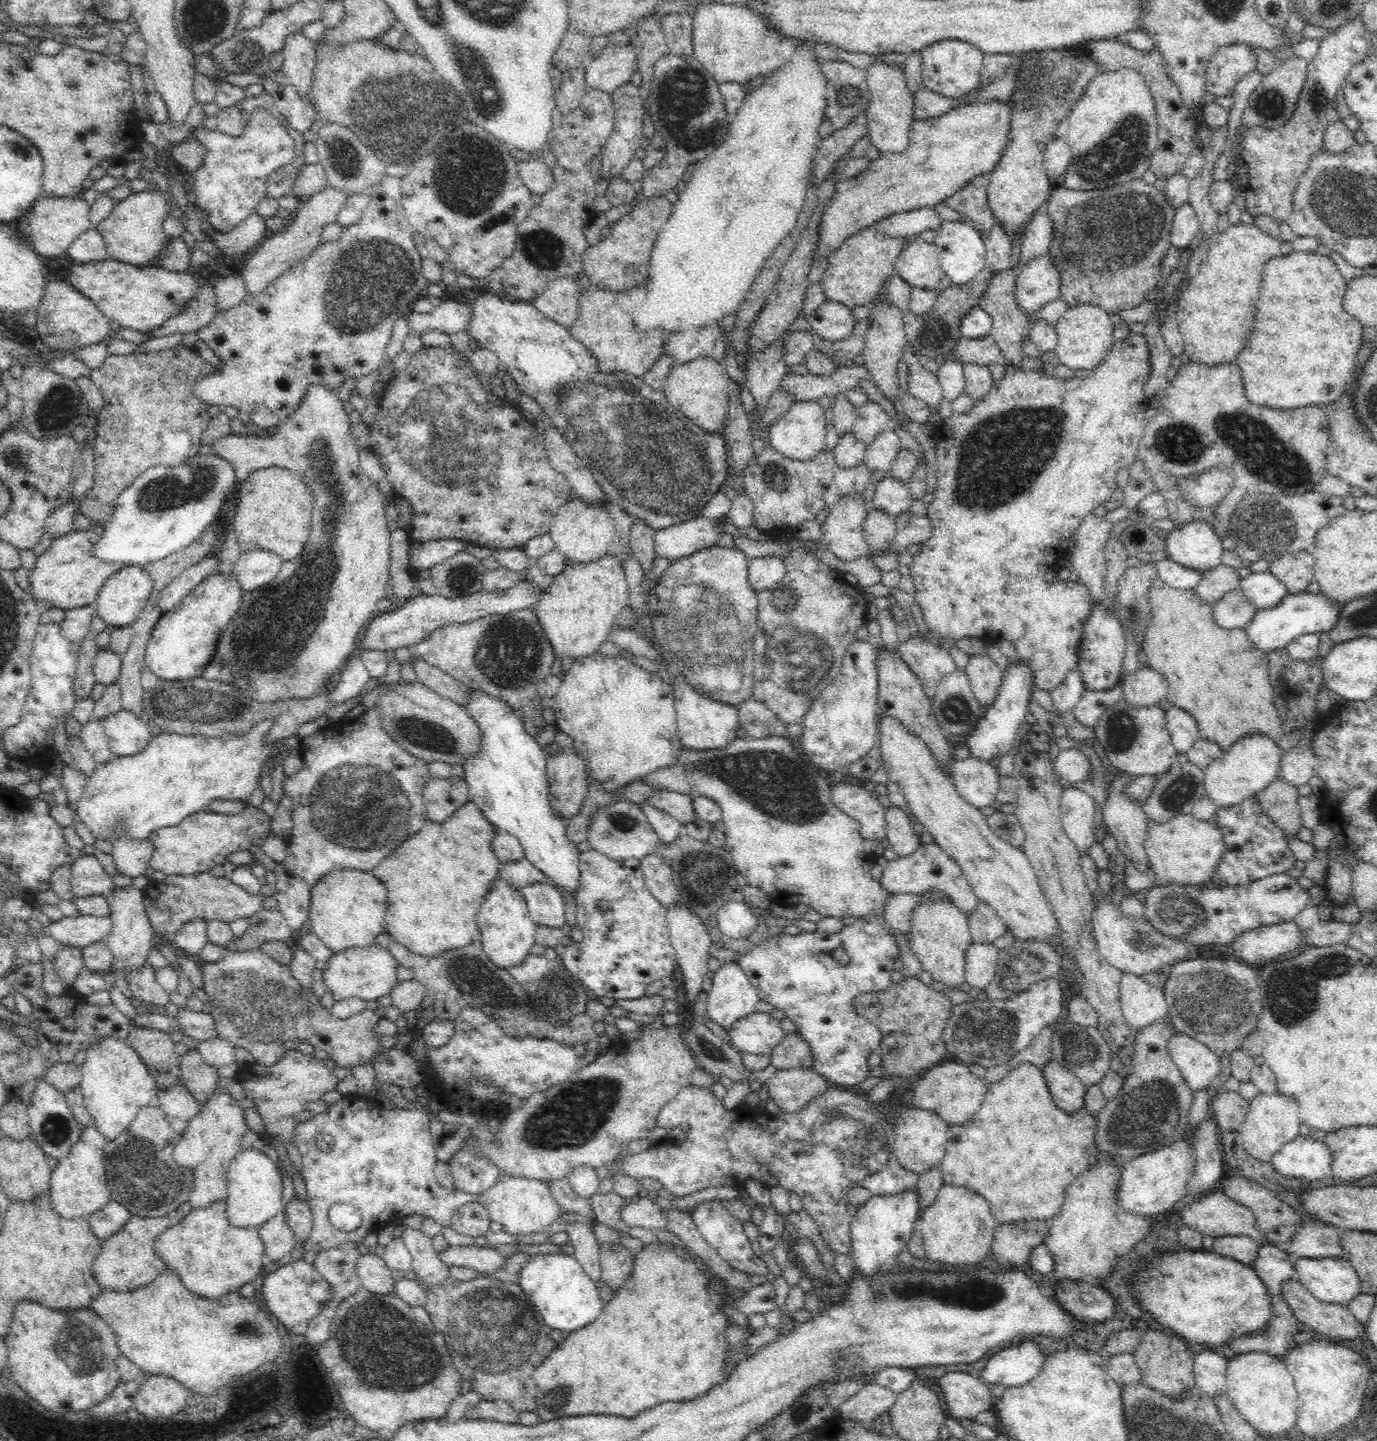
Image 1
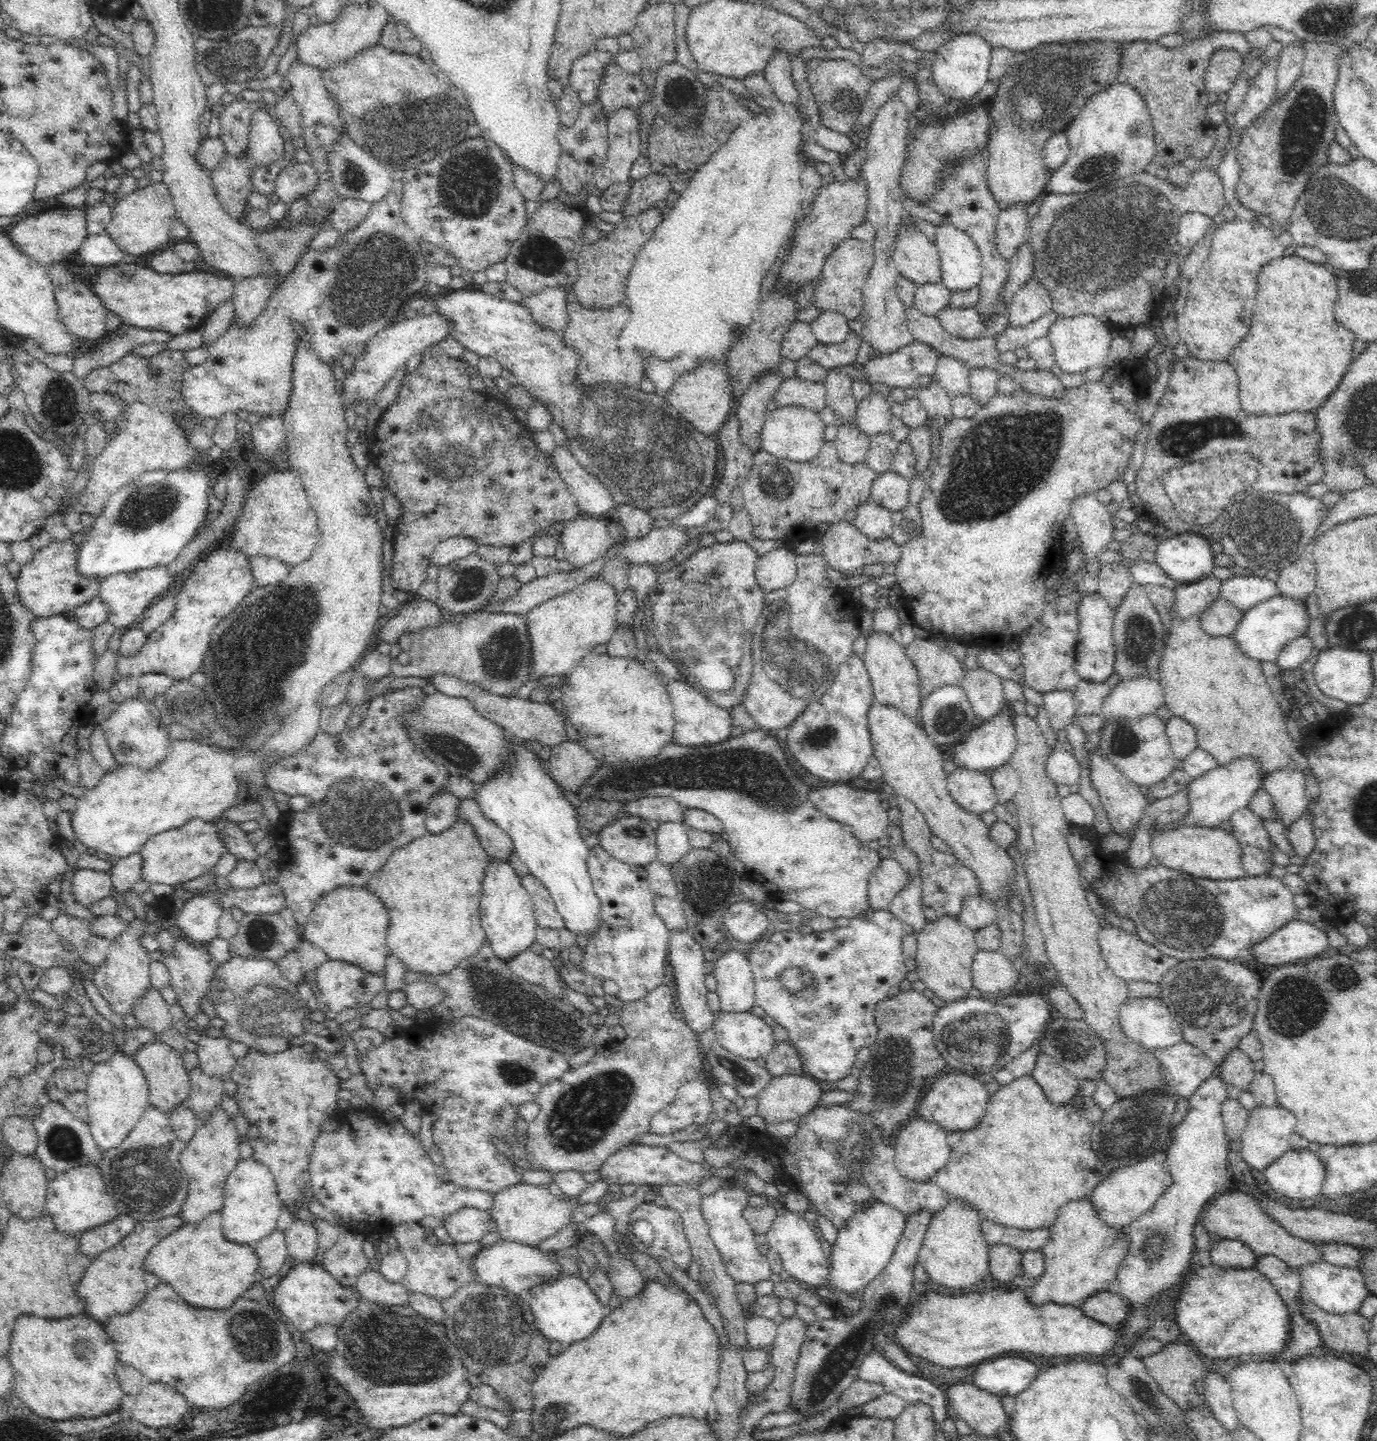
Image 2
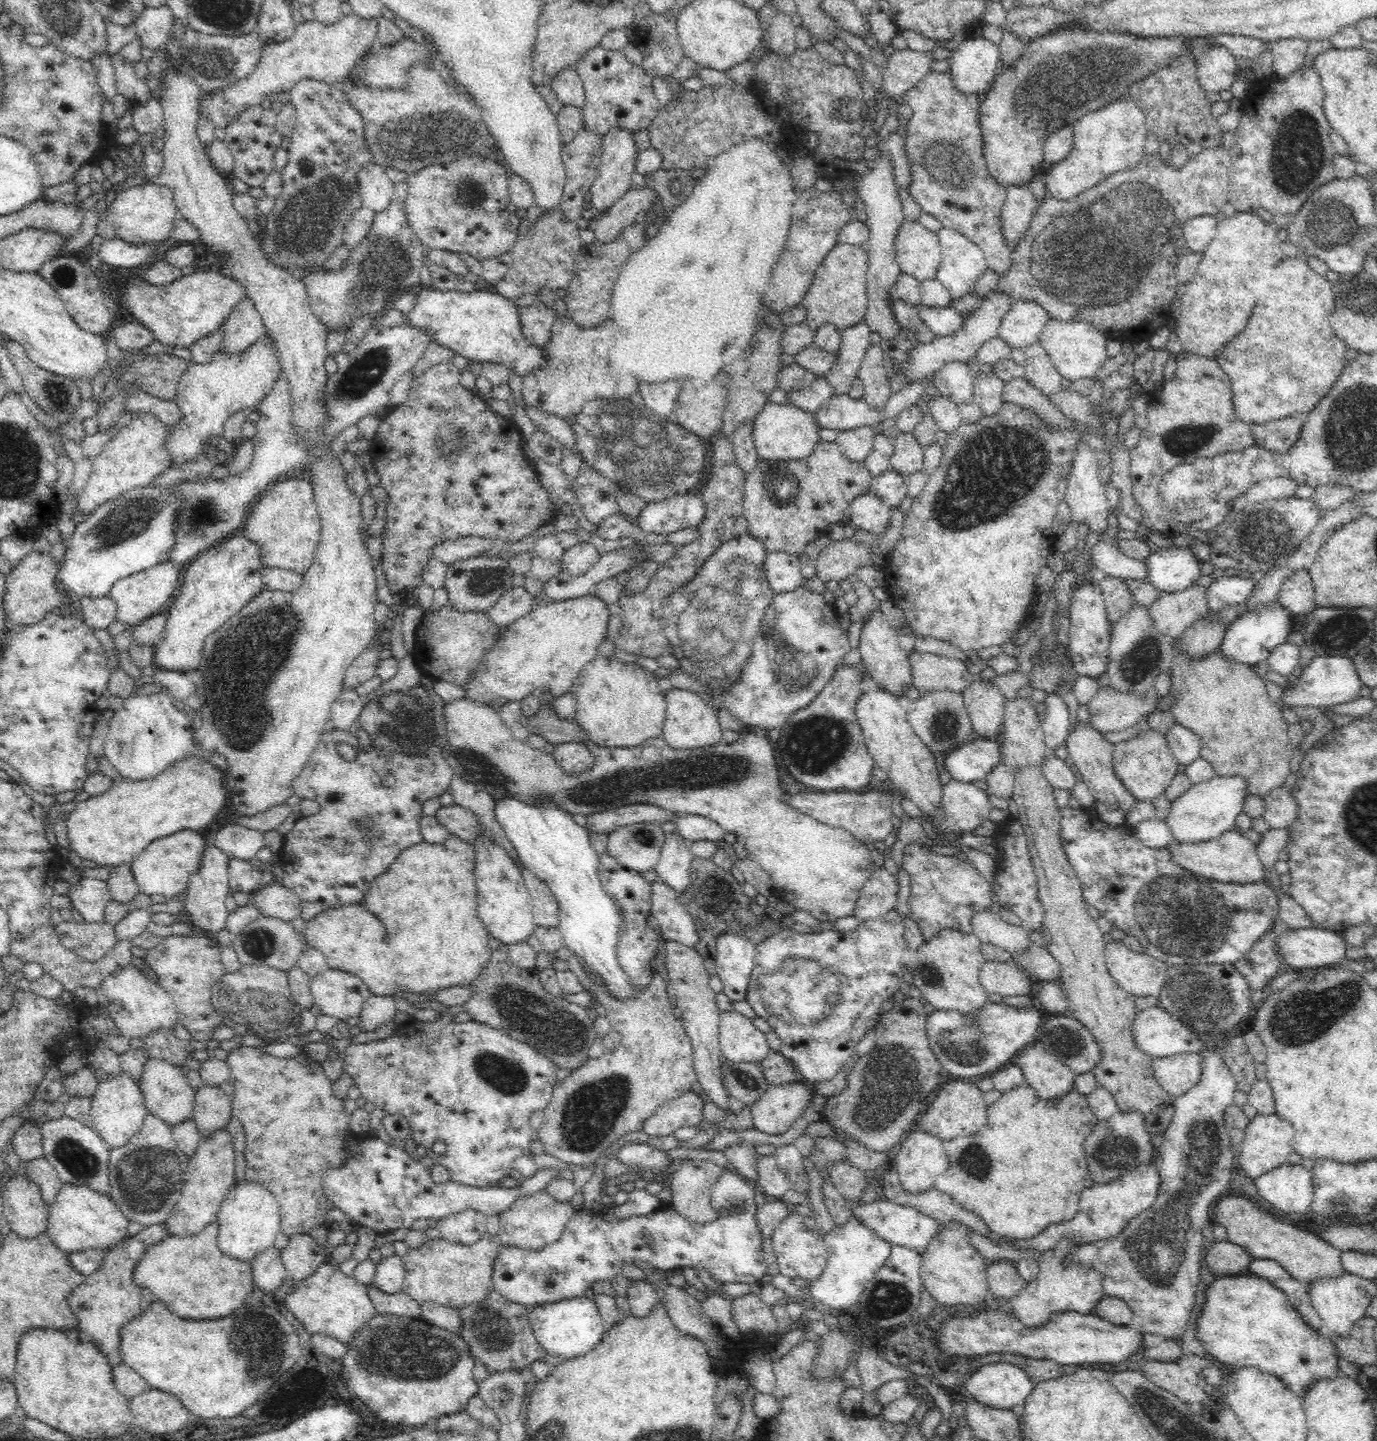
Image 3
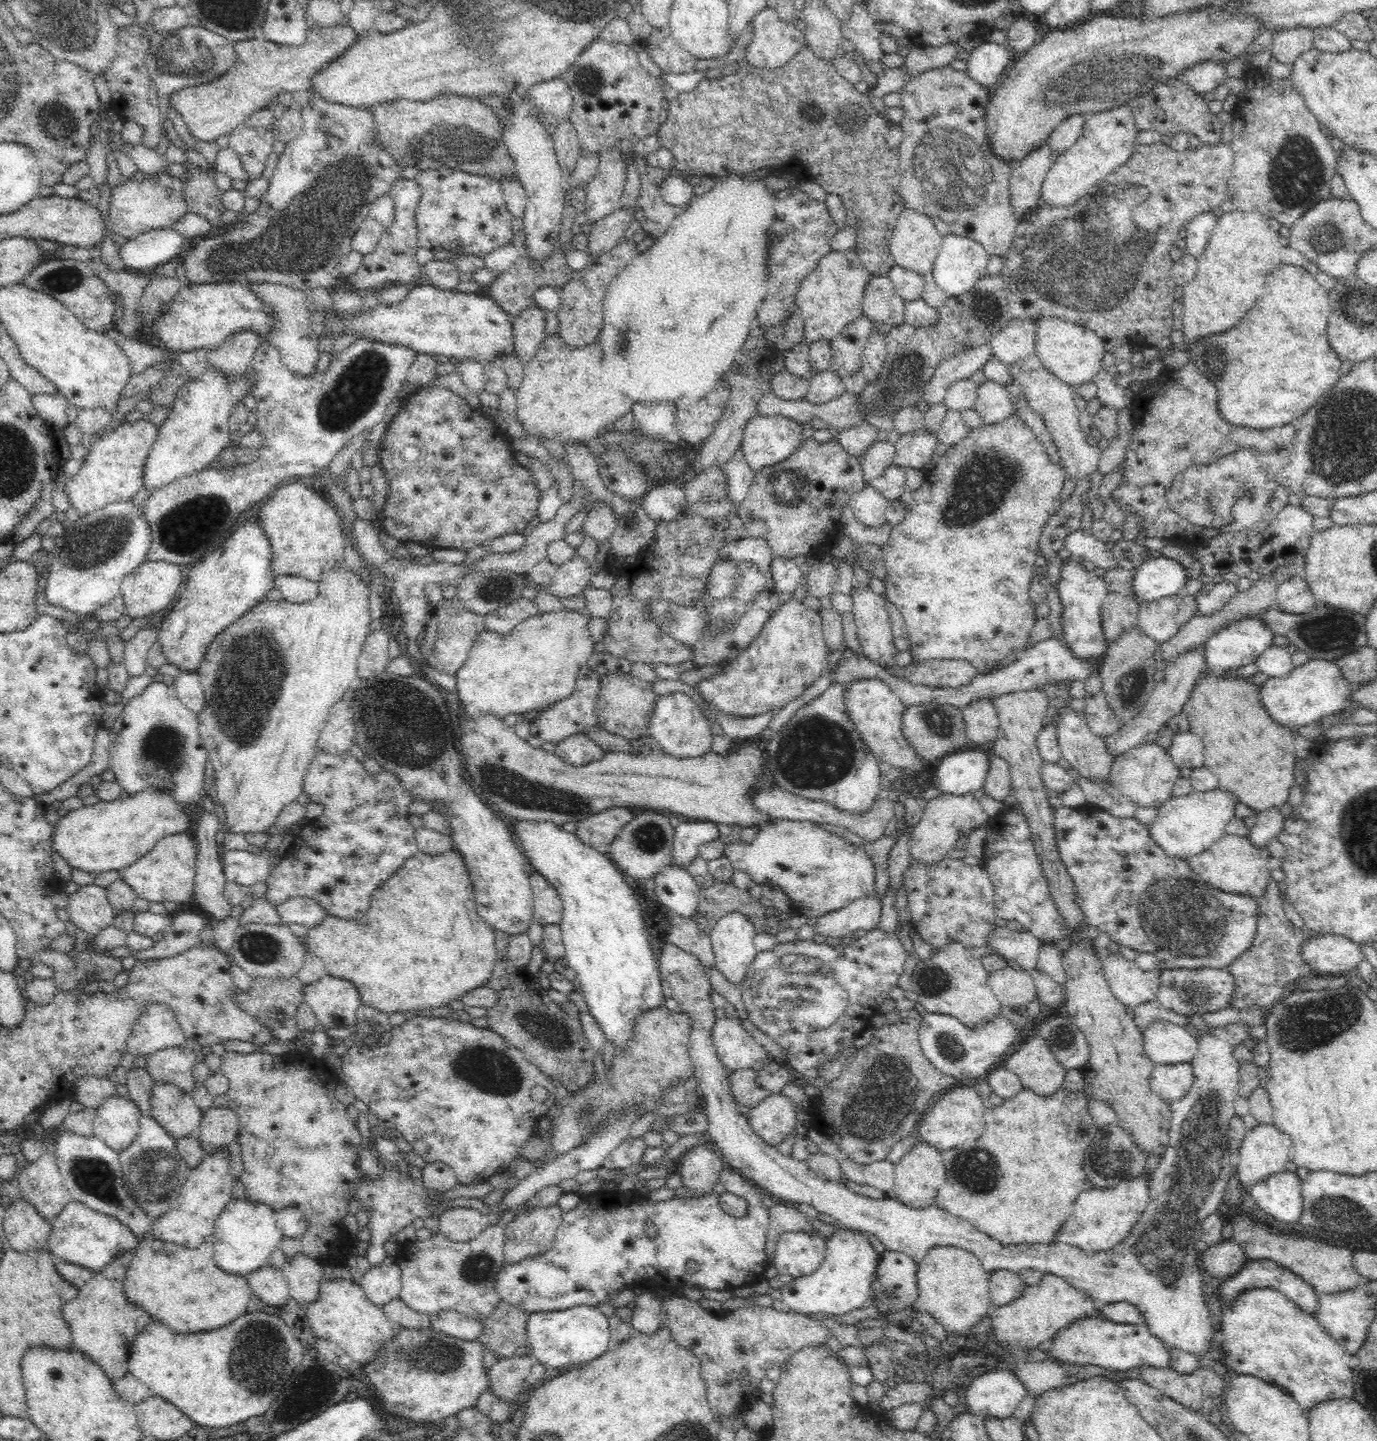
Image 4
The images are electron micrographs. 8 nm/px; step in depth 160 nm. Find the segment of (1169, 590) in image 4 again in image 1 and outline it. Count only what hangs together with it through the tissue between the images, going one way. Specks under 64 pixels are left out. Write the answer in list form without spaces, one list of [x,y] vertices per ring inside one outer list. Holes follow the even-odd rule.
[[[1205,520],[1189,522],[1182,525],[1178,529],[1168,530],[1165,538],[1167,558],[1182,565],[1182,567],[1196,570],[1198,573],[1210,571],[1221,564],[1223,553],[1221,537],[1216,534],[1216,531]]]

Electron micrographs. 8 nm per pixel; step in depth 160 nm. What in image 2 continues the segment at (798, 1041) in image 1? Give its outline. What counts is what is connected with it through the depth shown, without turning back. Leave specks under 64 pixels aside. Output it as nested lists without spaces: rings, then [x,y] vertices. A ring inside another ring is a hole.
[[[790,1042],[775,1043],[773,1050],[765,1057],[765,1061],[765,1067],[772,1077],[804,1074],[798,1049]]]

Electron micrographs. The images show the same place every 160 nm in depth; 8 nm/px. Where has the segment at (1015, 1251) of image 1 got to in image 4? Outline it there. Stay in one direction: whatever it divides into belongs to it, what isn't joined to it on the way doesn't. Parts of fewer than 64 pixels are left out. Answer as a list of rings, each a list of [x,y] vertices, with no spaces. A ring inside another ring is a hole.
[[[1004,1269],[990,1272],[988,1282],[991,1307],[1010,1304],[1026,1287],[1018,1274]]]

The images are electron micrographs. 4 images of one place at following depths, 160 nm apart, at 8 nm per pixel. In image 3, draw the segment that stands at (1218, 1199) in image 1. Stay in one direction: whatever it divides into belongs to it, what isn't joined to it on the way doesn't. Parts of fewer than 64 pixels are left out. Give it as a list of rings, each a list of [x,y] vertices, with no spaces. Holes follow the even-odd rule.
[[[1228,1193],[1213,1210],[1213,1223],[1219,1222],[1226,1228],[1228,1241],[1244,1247],[1254,1259],[1279,1262],[1298,1282],[1308,1287],[1318,1278],[1334,1278],[1345,1270],[1340,1264],[1342,1251],[1318,1237],[1312,1230],[1290,1226],[1256,1207],[1255,1200],[1242,1193]]]

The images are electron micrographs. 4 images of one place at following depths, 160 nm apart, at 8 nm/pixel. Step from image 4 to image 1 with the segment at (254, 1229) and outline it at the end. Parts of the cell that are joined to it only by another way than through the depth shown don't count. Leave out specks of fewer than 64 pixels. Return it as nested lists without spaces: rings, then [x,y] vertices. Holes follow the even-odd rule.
[[[246,1148],[238,1151],[227,1172],[226,1214],[228,1222],[232,1226],[238,1228],[260,1227],[266,1220],[283,1212],[283,1179],[278,1172],[274,1162],[262,1151]]]

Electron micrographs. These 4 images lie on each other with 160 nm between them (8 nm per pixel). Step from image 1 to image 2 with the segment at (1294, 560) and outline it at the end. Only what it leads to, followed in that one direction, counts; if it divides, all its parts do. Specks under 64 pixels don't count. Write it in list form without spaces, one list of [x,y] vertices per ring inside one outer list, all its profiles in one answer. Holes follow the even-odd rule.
[[[1298,558],[1296,562],[1282,566],[1278,571],[1280,578],[1276,586],[1283,598],[1304,603],[1308,595],[1315,591],[1317,571],[1312,562]]]

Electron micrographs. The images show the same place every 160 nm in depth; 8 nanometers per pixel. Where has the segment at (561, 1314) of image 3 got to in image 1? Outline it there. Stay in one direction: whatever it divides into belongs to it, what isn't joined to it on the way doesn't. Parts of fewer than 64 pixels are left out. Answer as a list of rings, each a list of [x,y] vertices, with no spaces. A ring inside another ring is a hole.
[[[563,1252],[531,1256],[519,1271],[519,1284],[546,1327],[560,1330],[566,1336],[585,1328],[602,1312],[605,1303],[600,1299],[594,1283],[575,1255]]]

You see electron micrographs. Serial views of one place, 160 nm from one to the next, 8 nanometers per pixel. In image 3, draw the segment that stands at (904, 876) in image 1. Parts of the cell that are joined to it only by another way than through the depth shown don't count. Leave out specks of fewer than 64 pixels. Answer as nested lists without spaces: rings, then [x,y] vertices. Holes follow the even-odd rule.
[[[892,866],[874,869],[854,905],[853,917],[864,922],[896,908],[898,888],[896,872]],[[990,910],[974,914],[972,930],[984,944],[999,946],[1011,955],[1022,954],[1032,945],[1028,931],[1022,925],[1010,925]]]

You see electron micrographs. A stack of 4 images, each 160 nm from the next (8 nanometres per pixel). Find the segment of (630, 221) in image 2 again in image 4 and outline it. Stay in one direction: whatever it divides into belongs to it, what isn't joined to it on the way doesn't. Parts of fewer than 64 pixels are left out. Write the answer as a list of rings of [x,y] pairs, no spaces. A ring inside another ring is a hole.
[[[625,237],[612,250],[602,254],[590,254],[584,269],[574,271],[573,277],[559,291],[561,305],[557,310],[559,329],[557,334],[570,347],[596,343],[603,325],[603,300],[609,284],[638,255],[636,244]]]

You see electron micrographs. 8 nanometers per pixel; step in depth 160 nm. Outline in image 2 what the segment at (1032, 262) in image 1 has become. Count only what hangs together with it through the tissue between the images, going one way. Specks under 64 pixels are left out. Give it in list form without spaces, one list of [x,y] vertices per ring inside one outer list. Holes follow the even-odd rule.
[[[1030,278],[1020,286],[1007,307],[1009,326],[1026,326],[1053,311],[1049,291],[1037,279]]]

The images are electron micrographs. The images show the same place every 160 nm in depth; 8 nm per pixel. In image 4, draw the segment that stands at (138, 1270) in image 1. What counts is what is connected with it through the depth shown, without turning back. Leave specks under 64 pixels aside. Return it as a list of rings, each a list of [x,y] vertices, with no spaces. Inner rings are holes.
[[[135,1248],[122,1252],[100,1272],[93,1274],[79,1289],[76,1298],[63,1304],[63,1315],[72,1334],[71,1349],[79,1350],[101,1366],[111,1381],[129,1372],[130,1344],[151,1320],[141,1306],[134,1305],[125,1297],[123,1291],[123,1282],[134,1253]]]

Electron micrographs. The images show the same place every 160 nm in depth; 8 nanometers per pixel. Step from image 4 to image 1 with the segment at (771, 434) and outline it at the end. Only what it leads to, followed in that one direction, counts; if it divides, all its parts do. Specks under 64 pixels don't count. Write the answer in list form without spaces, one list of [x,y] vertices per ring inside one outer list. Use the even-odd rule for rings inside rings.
[[[796,401],[793,402],[790,410],[787,410],[781,417],[777,418],[769,426],[768,438],[769,446],[777,450],[780,454],[794,460],[808,460],[814,458],[825,446],[826,410],[816,401]]]

